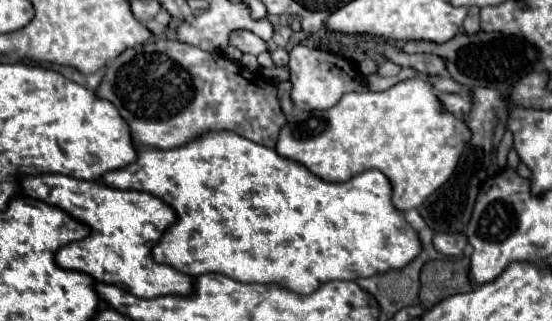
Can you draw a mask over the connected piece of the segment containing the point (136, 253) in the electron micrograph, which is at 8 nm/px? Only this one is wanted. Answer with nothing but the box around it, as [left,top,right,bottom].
[18,173,192,297]

